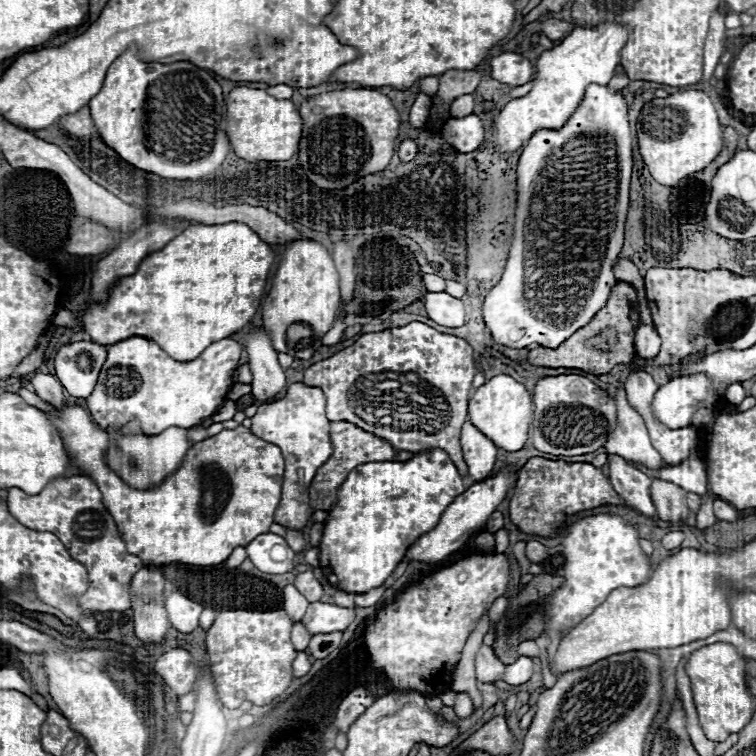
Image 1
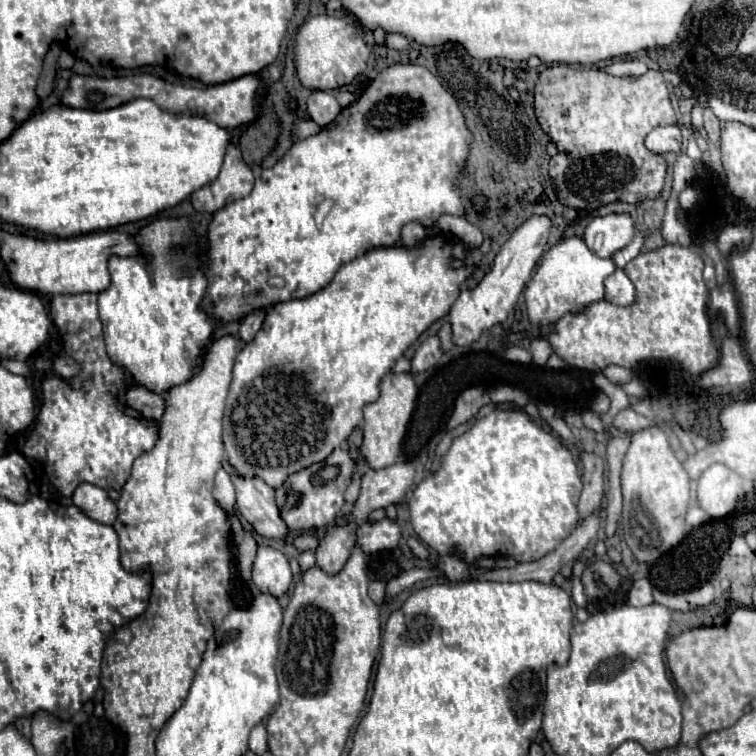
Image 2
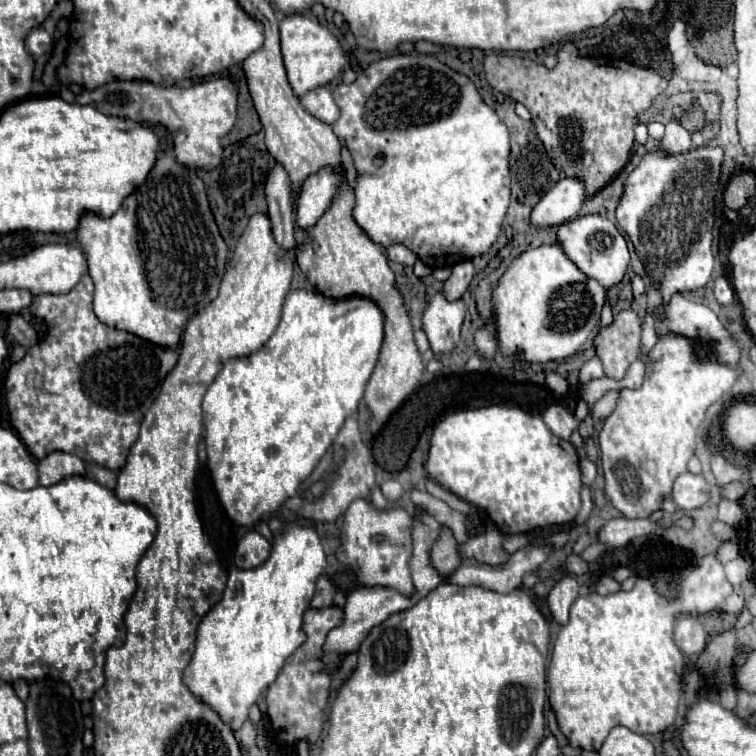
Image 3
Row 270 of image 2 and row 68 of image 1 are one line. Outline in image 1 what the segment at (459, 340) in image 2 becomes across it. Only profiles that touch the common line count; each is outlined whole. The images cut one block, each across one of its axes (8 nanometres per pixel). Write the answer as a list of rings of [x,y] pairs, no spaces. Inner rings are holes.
[[[502,52],[490,58],[490,76],[508,86],[522,86],[532,80],[534,68],[530,60],[516,52]]]

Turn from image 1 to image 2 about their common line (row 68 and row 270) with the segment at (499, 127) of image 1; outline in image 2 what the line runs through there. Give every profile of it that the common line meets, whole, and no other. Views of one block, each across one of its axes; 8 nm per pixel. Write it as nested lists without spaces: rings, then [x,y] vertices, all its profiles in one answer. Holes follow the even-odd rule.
[[[578,236],[562,238],[556,246],[552,246],[540,260],[538,270],[524,290],[524,302],[528,320],[534,326],[548,326],[558,322],[568,312],[580,312],[604,298],[604,278],[616,270],[612,260],[602,260],[594,256]]]

